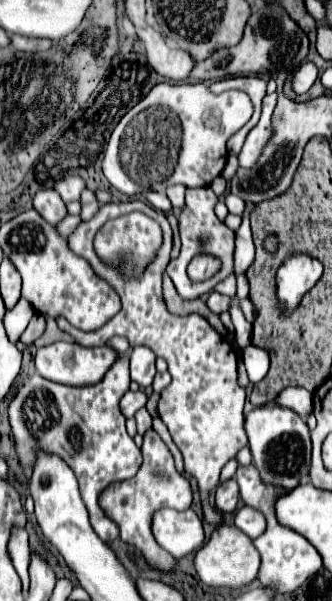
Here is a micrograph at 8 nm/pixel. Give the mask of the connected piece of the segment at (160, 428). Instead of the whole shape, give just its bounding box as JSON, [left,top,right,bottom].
[152,417,182,473]

